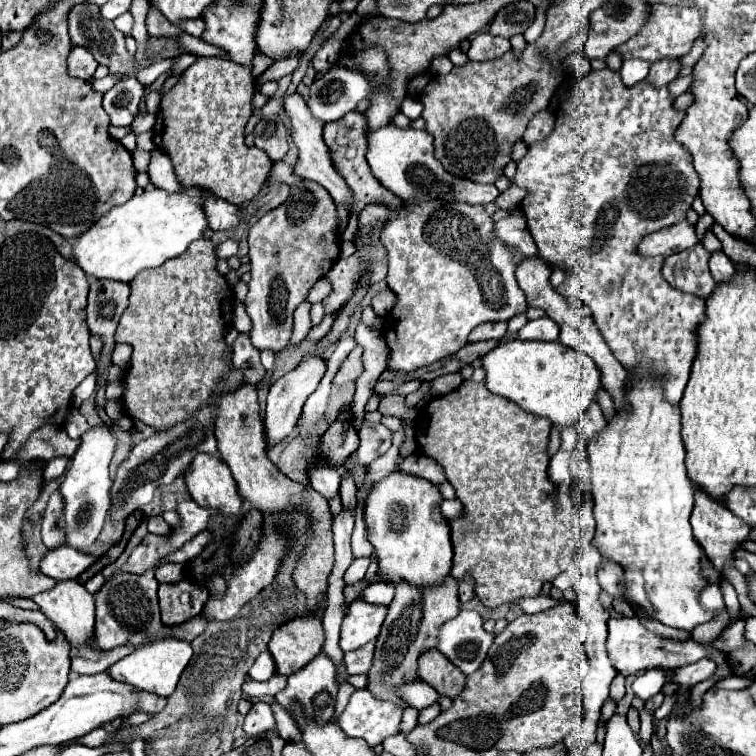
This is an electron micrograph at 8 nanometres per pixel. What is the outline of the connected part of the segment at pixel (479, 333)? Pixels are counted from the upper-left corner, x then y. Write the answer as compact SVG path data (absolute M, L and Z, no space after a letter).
M499 321L499 323L483 323L483 325L477 325L471 333L469 333L469 343L475 343L475 341L499 341L503 339L507 333L507 323Z

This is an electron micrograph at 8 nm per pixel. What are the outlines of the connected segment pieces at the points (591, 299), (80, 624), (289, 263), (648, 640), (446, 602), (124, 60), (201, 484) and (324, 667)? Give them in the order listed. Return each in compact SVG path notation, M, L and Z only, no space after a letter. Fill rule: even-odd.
M607 67L601 69L601 71L591 71L589 77L581 79L569 99L559 105L557 109L557 121L555 121L555 129L547 135L547 139L531 145L527 149L527 155L517 163L517 173L515 173L515 179L513 183L517 187L525 187L527 189L527 195L525 199L521 201L521 211L527 215L527 225L529 225L529 231L537 243L537 249L539 249L539 257L543 261L547 261L549 265L555 265L559 269L565 271L567 275L567 293L581 299L583 305L587 305L593 313L593 321L595 321L595 327L599 329L601 337L607 341L611 353L619 359L619 363L635 377L635 379L641 379L645 373L657 373L657 379L661 383L661 389L663 389L663 397L673 403L673 405L679 405L681 401L681 395L683 395L683 389L687 385L687 379L689 379L689 371L691 371L691 363L695 359L695 351L697 351L697 341L695 341L695 329L697 325L703 321L705 317L705 301L701 297L693 297L689 293L683 293L675 287L671 287L667 283L667 279L661 275L661 267L663 267L664 257L643 256L639 253L639 241L653 233L653 231L659 231L663 227L669 227L669 225L675 225L679 223L687 209L691 207L695 195L699 193L699 177L693 169L693 163L691 163L691 155L675 141L673 133L675 129L679 127L681 119L683 119L683 111L675 111L671 107L673 99L669 97L669 91L667 87L661 87L661 89L655 89L651 87L649 83L645 81L639 81L637 85L633 87L625 87L621 83L621 75L615 73L615 71L609 71Z
M59 581L51 591L39 593L33 597L33 601L39 605L43 615L51 619L67 637L67 641L75 647L89 647L93 649L95 639L95 601L93 595L77 581Z
M305 181L303 187L291 187L291 197L281 207L263 215L251 229L249 229L249 257L251 257L251 281L249 293L245 299L247 315L253 321L251 329L251 343L257 349L271 349L281 351L289 347L291 339L291 325L293 325L293 311L299 303L305 301L307 291L311 285L323 277L333 261L339 255L339 239L337 239L337 211L331 201L327 189L323 189L315 181Z
M615 617L615 621L611 621L609 625L609 639L607 639L607 651L609 651L609 659L615 667L615 671L623 673L625 677L627 675L633 675L633 673L639 673L639 671L645 671L645 669L677 669L677 667L685 667L685 665L691 665L699 659L703 659L707 655L707 647L705 645L699 645L695 643L693 639L685 641L685 643L679 643L679 641L671 641L671 639L665 639L661 635L655 635L651 631L647 631L637 617L633 619L627 619L627 617ZM617 651L629 651L631 655L619 655Z
M451 575L447 577L447 581L443 585L431 585L431 589L415 589L415 585L407 585L407 581L401 581L397 585L395 597L389 605L389 615L377 637L373 667L367 673L367 677L369 677L367 689L371 693L375 693L379 699L395 701L405 707L405 703L393 693L393 687L399 683L405 683L409 677L417 675L417 657L423 651L429 651L435 647L437 629L447 619L455 617L461 611L457 587L459 587L459 581Z
M81 3L81 5L71 7L71 11L69 11L69 35L71 35L73 45L79 45L79 47L85 47L87 51L91 51L99 65L107 65L109 71L115 75L121 75L121 79L125 79L127 73L135 67L135 59L125 49L125 35L113 25L113 21L103 21L103 17L99 17L97 5Z
M197 455L191 471L185 473L185 483L197 505L215 509L223 517L241 513L243 499L237 493L237 483L229 467L213 455Z
M319 653L303 669L291 673L287 677L287 687L275 695L283 707L289 707L291 699L299 699L303 703L305 715L317 719L319 723L331 721L335 697L335 665L325 653Z

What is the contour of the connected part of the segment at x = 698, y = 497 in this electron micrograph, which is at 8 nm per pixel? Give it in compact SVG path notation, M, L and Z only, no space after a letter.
M695 485L695 509L691 513L691 525L693 525L693 535L695 539L703 545L707 557L715 563L715 567L721 571L721 567L727 563L731 563L731 551L735 547L739 547L741 541L745 541L749 537L749 525L743 523L739 517L735 517L727 507L723 507L721 503L717 503L715 499L711 499L699 485Z

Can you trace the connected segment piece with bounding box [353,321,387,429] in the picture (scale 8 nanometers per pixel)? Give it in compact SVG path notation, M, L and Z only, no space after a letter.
M363 321L357 325L355 341L357 341L357 345L363 347L363 373L355 383L357 391L355 391L355 397L353 397L355 419L357 419L355 425L359 429L359 425L363 421L365 403L373 395L373 385L377 383L379 375L387 369L387 343L383 341L379 331L373 331L373 329L365 327Z

